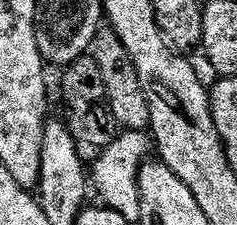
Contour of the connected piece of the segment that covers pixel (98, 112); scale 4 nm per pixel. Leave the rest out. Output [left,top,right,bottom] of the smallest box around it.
[62,53,117,164]

